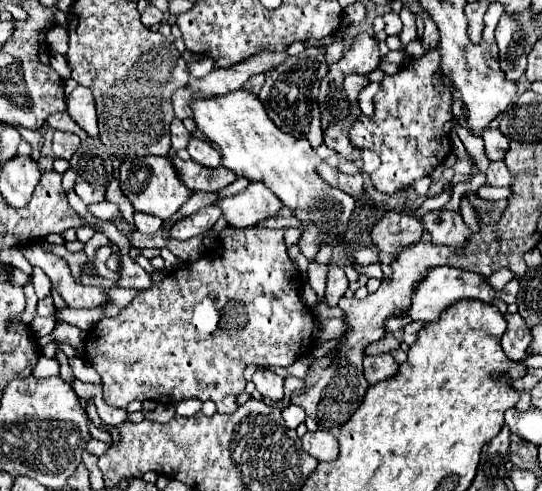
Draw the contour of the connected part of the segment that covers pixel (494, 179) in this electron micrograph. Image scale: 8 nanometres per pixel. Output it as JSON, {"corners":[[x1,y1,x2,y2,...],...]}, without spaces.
{"corners":[[490,161,490,167,486,171,486,185,492,185,492,187,508,187,512,175,506,167,506,163,502,161]]}

